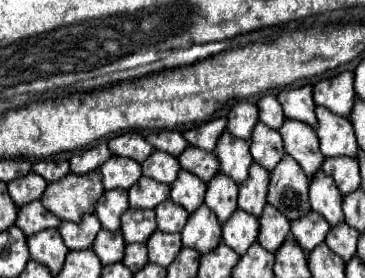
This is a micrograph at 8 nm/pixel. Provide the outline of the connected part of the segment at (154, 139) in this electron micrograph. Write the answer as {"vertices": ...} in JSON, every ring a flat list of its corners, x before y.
{"vertices":[[158,130,158,132,148,134,146,140,156,150,162,150,162,152,172,154,172,156,180,156,188,148,188,142,184,140,182,132,178,132,178,130]]}

